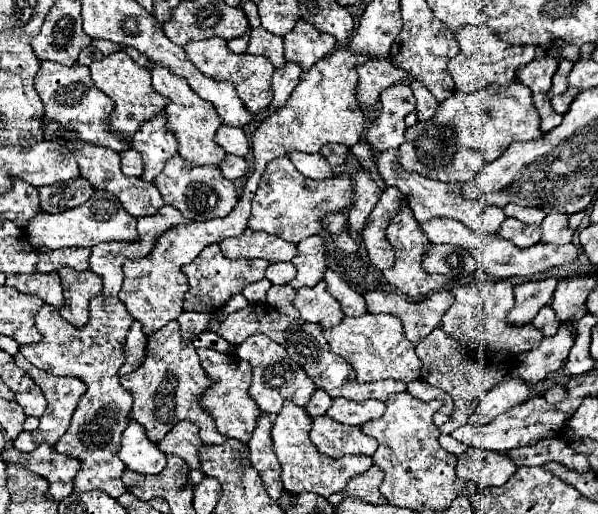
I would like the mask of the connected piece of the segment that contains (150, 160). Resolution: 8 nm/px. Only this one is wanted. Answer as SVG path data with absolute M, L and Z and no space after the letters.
M158 113L150 121L146 121L132 139L132 149L142 153L144 159L144 175L148 183L162 171L164 163L178 151L178 139L168 129L166 113Z

